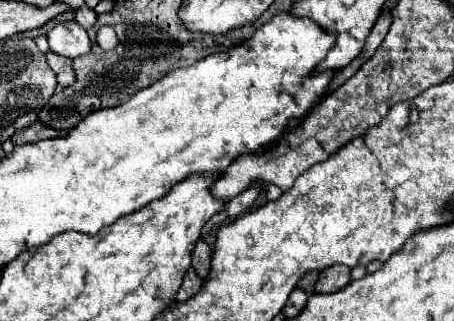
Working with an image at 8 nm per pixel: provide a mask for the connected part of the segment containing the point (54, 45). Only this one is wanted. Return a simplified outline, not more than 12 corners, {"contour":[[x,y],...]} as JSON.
{"contour":[[75,20],[47,34],[55,54],[77,58],[91,50],[87,32]]}

